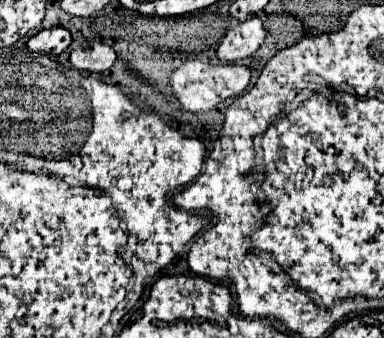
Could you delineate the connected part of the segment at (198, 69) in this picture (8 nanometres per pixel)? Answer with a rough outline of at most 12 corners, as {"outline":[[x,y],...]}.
{"outline":[[189,60],[171,74],[187,112],[239,96],[251,70]]}

